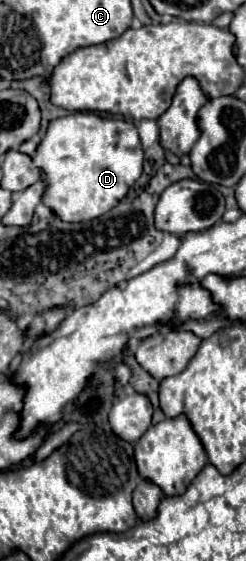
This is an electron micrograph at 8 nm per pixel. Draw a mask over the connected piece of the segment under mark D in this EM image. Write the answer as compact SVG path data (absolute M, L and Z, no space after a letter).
M71 113L49 123L47 133L33 155L33 163L43 171L45 193L41 203L47 205L63 221L89 221L105 215L125 197L129 187L143 171L143 149L135 123L99 117L97 113Z

